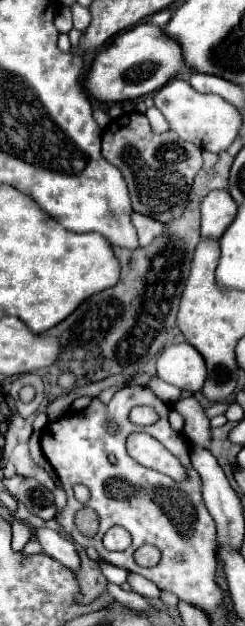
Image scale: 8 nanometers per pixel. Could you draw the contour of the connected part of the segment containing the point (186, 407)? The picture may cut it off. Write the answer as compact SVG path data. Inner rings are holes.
M189 396L185 400L179 400L175 404L175 410L179 410L181 416L185 418L183 434L191 442L195 442L203 448L209 448L209 430L211 430L211 426L209 426L209 418L205 416L203 406L193 396Z

